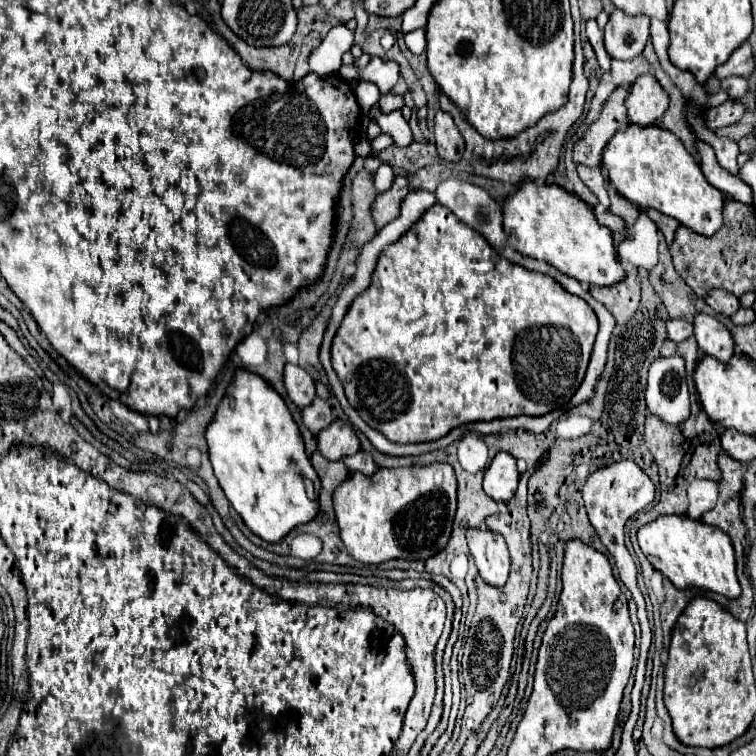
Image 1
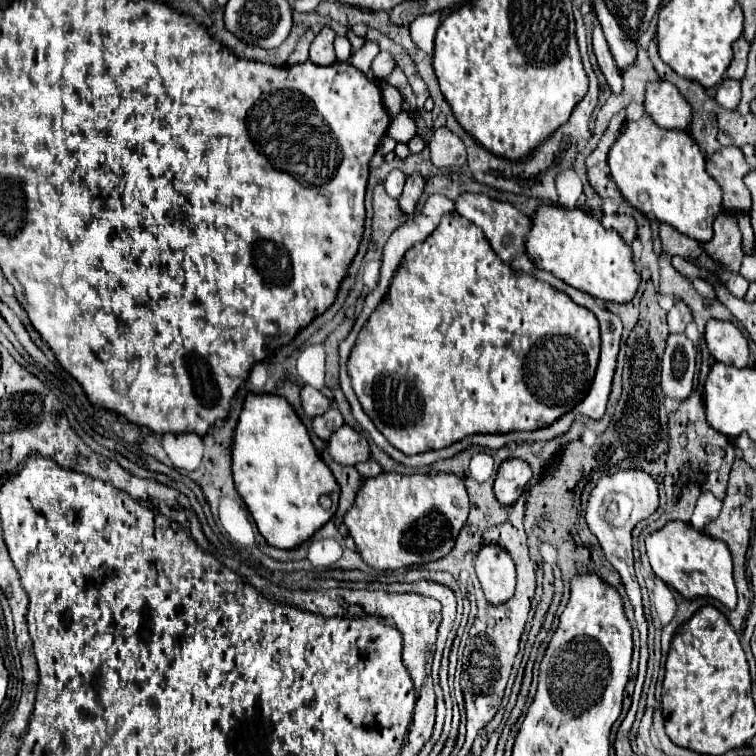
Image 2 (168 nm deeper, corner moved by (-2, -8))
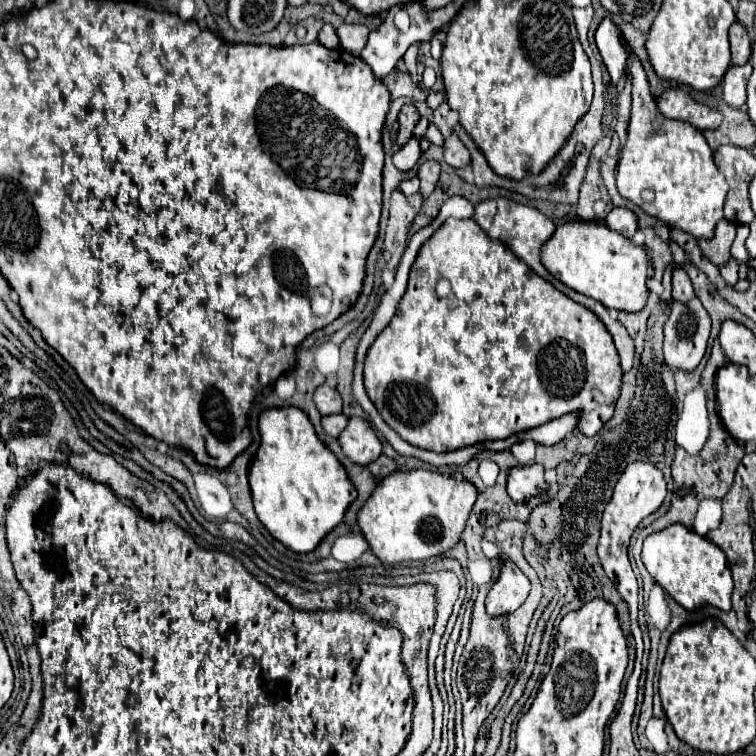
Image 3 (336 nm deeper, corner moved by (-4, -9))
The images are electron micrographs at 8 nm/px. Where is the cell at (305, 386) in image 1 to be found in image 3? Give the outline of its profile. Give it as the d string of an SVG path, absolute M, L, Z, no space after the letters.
M320 385L314 393L314 403L322 415L332 415L332 413L342 413L342 397L336 391L336 387L330 385Z

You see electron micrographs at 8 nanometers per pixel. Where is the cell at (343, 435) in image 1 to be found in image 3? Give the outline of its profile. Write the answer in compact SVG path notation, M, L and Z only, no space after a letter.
M350 417L344 433L338 437L346 457L358 465L368 465L382 455L382 443L366 419Z

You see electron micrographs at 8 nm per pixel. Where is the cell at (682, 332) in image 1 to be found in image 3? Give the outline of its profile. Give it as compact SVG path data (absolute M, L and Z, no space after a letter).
M674 265L674 271L672 271L672 299L686 303L692 297L694 297L694 289L692 289L688 273L684 271L682 265Z

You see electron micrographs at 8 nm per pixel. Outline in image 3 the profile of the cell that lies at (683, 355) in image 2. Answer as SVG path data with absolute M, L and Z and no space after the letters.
M694 295L692 301L688 303L680 303L680 301L672 301L672 313L664 325L664 359L672 369L684 369L684 371L692 371L700 359L704 357L706 351L706 343L710 337L710 317L708 311L704 309L704 305L700 303L700 299Z

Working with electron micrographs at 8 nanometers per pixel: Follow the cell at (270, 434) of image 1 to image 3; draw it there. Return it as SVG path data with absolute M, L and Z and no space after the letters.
M298 407L266 409L260 415L260 449L250 465L250 489L254 497L254 509L262 525L288 549L296 553L314 551L320 541L342 521L348 505L356 499L356 487L352 487L350 477L338 457L318 439L308 415Z

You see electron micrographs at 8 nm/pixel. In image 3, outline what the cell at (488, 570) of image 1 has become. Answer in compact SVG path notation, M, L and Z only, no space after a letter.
M504 561L500 567L500 577L494 581L486 597L486 613L490 617L514 613L528 597L530 581L526 575L516 569L512 561Z

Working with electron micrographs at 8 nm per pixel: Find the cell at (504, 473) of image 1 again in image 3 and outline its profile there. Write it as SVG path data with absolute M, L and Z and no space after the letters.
M534 463L526 467L512 467L508 475L508 495L516 501L528 501L530 497L544 495L548 491L548 483L544 479L544 467Z

